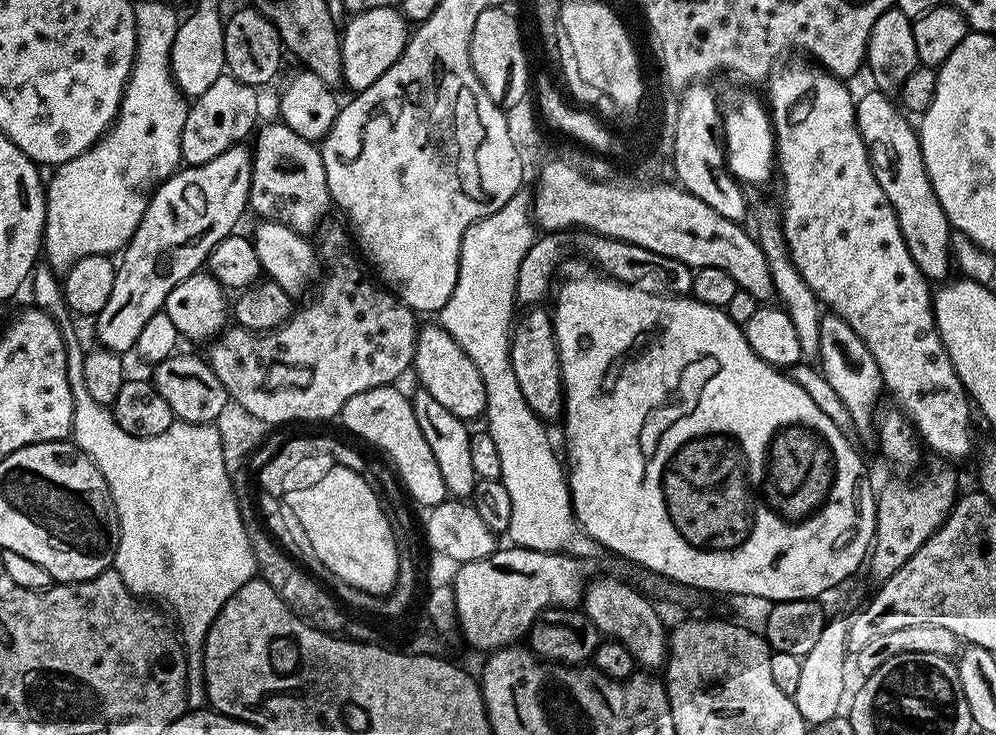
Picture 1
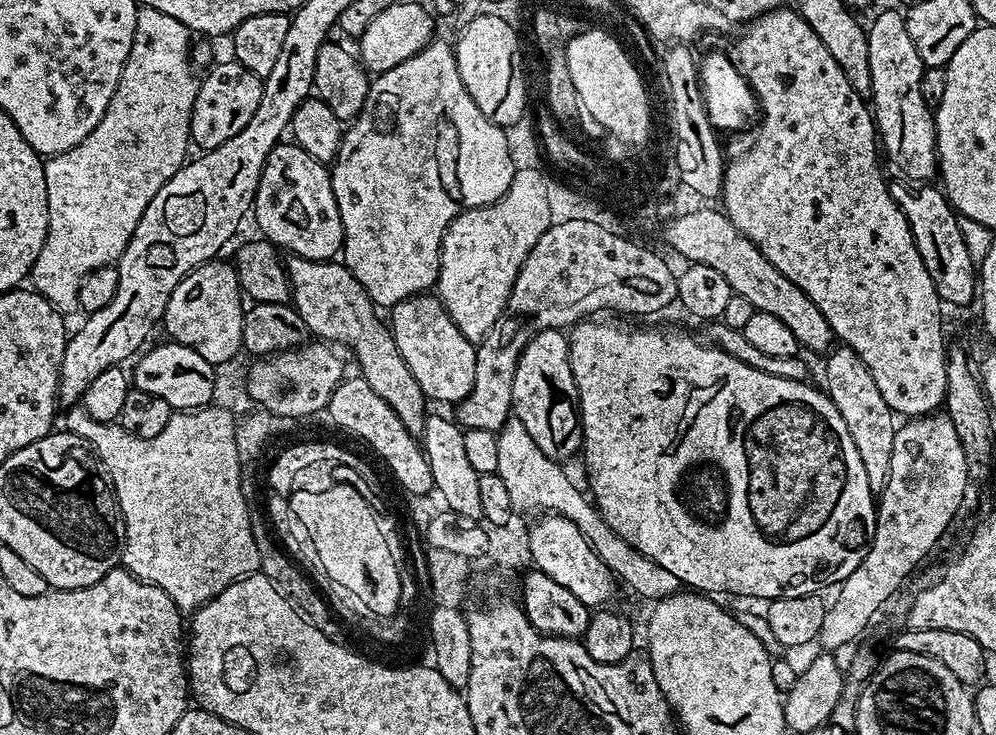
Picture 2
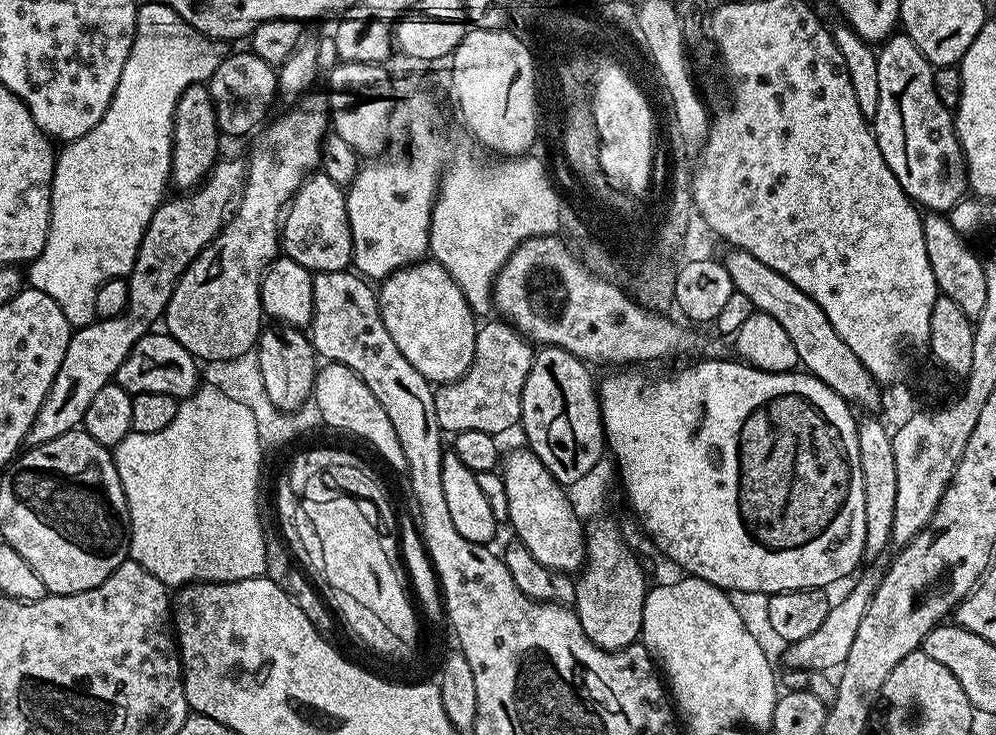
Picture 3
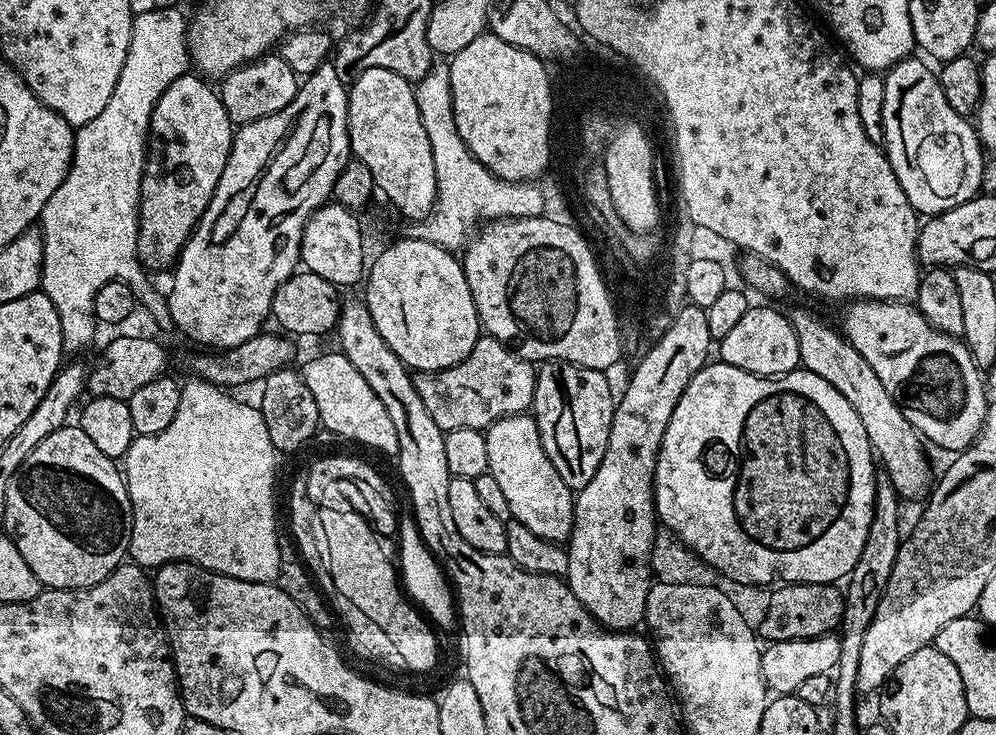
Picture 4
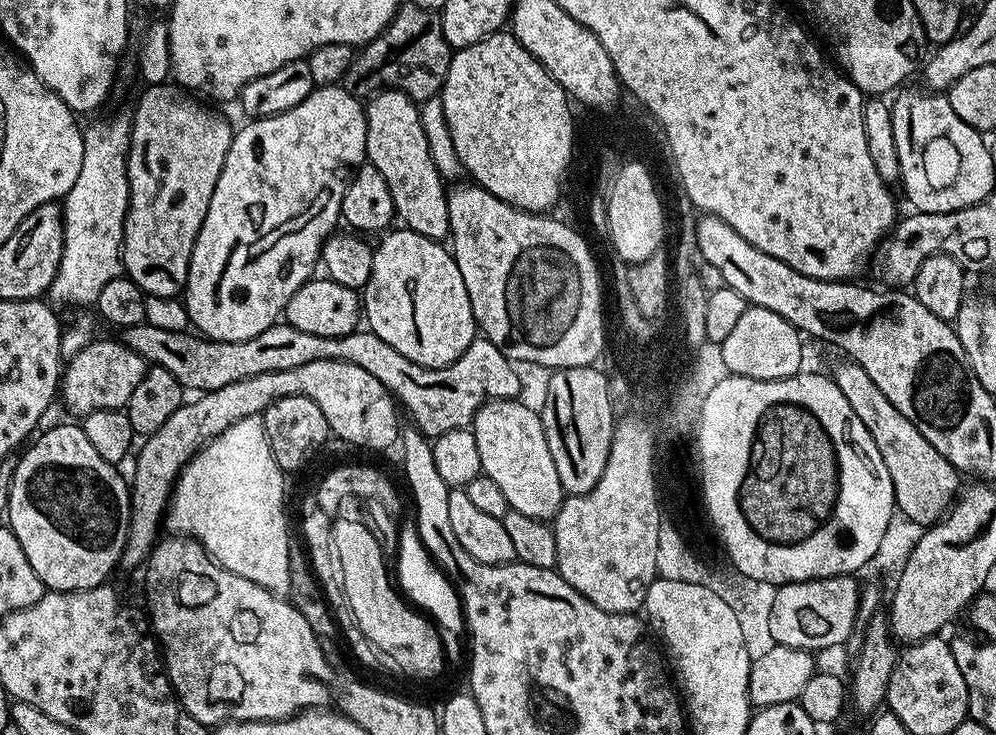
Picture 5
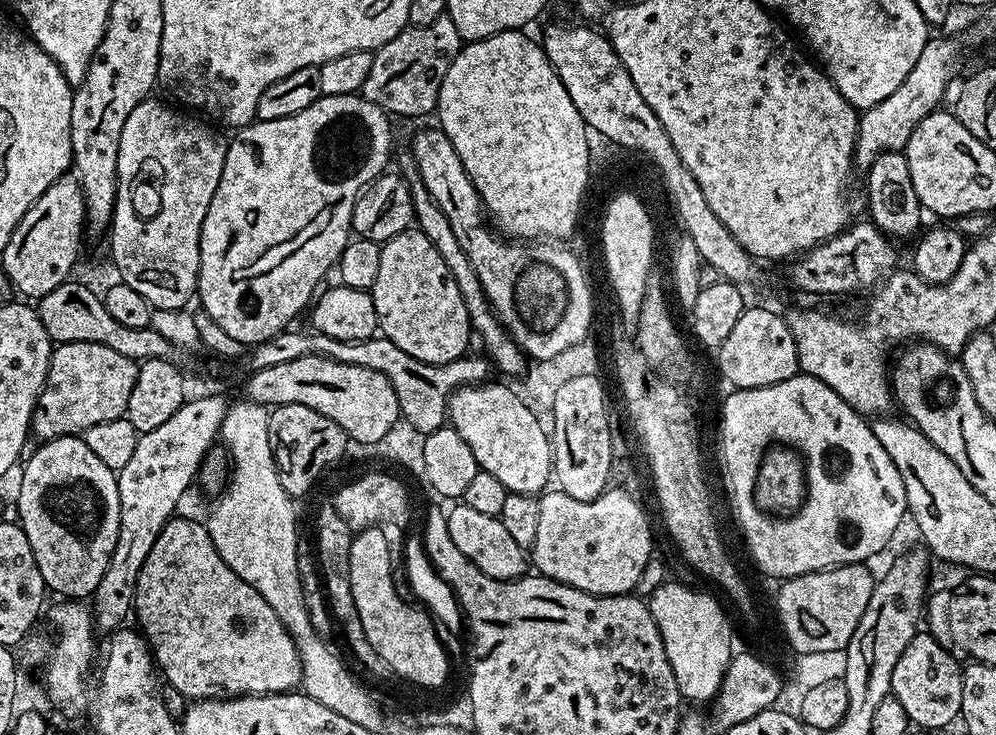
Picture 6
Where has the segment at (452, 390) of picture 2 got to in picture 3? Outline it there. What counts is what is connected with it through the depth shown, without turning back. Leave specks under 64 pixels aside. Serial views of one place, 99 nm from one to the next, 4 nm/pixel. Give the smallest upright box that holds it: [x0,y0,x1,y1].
[378,262,478,386]

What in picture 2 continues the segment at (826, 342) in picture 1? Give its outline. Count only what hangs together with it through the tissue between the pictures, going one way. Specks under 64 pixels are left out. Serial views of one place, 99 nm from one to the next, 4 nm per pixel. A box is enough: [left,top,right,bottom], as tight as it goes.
[824,347,898,494]

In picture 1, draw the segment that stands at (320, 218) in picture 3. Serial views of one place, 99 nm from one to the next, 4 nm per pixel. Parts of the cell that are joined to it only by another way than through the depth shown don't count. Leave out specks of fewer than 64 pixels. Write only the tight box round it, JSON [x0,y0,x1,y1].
[248,122,332,234]

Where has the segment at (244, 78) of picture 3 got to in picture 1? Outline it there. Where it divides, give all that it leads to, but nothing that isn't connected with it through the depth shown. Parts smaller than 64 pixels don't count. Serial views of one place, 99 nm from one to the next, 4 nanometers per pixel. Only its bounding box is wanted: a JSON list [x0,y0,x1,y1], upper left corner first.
[181,74,260,166]

